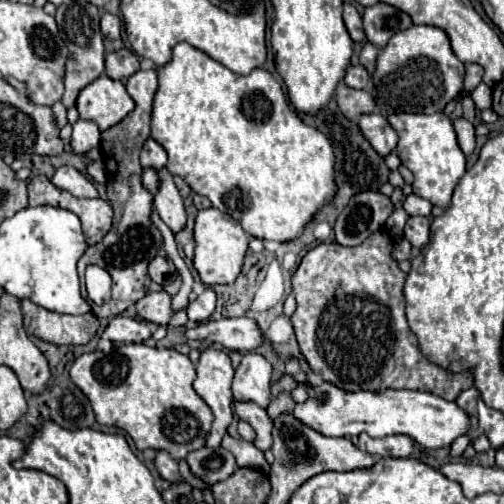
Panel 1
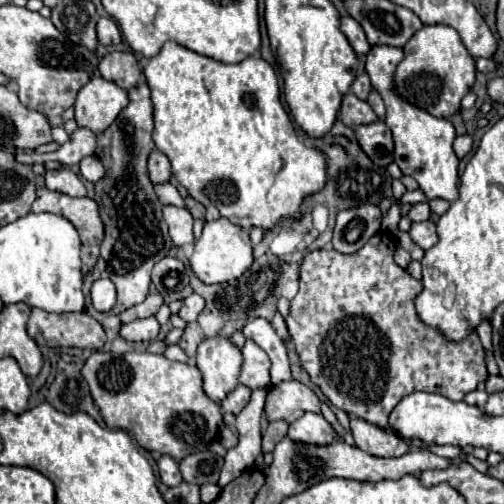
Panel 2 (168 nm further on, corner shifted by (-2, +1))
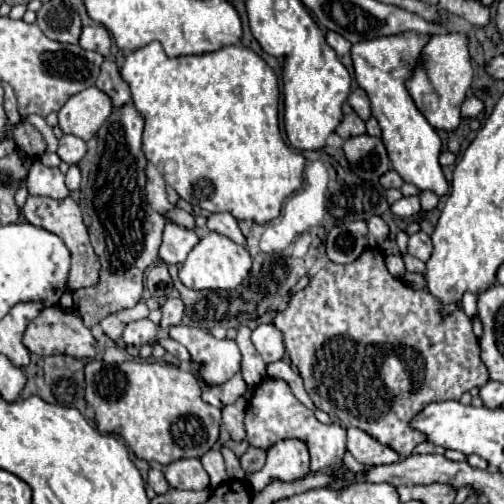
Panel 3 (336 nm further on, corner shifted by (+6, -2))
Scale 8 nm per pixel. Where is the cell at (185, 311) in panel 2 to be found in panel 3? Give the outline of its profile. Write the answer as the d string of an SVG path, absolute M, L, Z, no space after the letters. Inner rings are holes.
M168 298L166 304L162 306L162 320L160 320L160 326L176 326L182 322L182 316L184 316L184 302L180 298Z

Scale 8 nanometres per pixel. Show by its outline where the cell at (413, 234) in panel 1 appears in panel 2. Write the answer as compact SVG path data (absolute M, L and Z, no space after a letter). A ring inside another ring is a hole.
M424 221L424 223L412 223L410 229L410 237L416 245L420 245L424 251L434 247L438 243L438 235L436 235L436 225L432 221Z

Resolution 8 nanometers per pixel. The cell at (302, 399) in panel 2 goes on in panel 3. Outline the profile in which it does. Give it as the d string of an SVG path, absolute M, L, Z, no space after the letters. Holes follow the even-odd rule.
M268 378L256 386L254 396L246 410L244 426L246 426L246 436L248 436L250 446L258 446L258 448L270 448L278 438L280 440L282 438L306 440L308 448L310 448L310 470L332 468L334 476L338 480L332 488L342 488L342 486L356 482L352 472L348 468L344 468L344 464L342 464L342 454L346 450L346 430L336 422L334 424L318 422L314 412L296 400L296 396L292 394L290 386L284 380Z

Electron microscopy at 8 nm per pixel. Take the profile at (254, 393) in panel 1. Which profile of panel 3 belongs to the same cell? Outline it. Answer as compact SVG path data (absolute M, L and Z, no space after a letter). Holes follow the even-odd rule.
M248 326L238 328L236 344L242 352L242 378L244 378L244 382L252 384L252 386L260 384L262 378L266 376L266 364L250 340L250 328Z

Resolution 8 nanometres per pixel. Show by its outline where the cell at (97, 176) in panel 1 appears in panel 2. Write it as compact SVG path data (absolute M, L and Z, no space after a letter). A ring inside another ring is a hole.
M90 155L90 157L84 157L80 161L80 175L86 179L86 181L100 181L104 177L104 167L100 163L100 159L96 155Z

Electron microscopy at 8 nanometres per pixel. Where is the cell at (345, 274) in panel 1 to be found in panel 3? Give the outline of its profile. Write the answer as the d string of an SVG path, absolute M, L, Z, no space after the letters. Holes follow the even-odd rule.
M378 248L364 250L350 264L328 262L310 276L304 290L290 298L286 310L276 314L274 326L282 332L292 366L296 366L304 378L304 388L314 404L344 428L354 426L368 432L378 442L396 450L400 458L410 456L412 450L426 440L424 434L408 426L414 414L428 402L460 400L464 392L488 382L488 370L480 360L480 346L472 332L472 322L462 306L458 304L454 314L442 318L438 300L428 290L414 290L394 278Z

